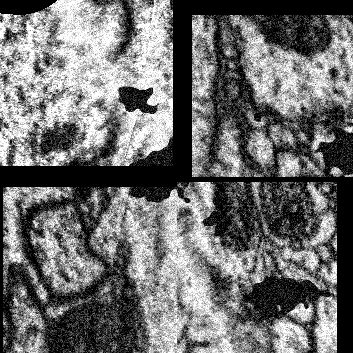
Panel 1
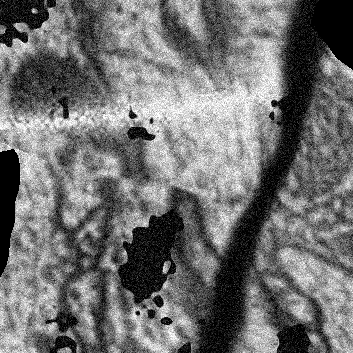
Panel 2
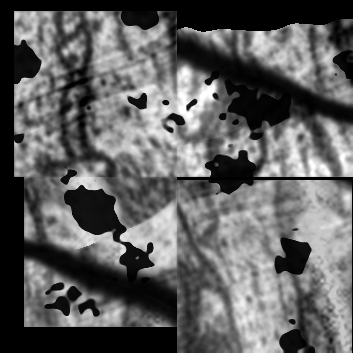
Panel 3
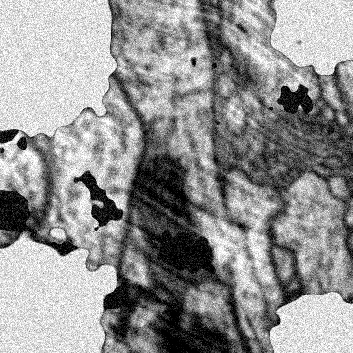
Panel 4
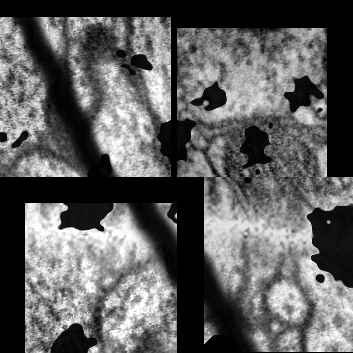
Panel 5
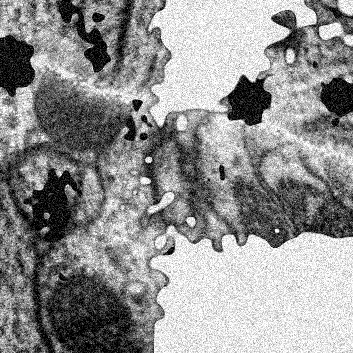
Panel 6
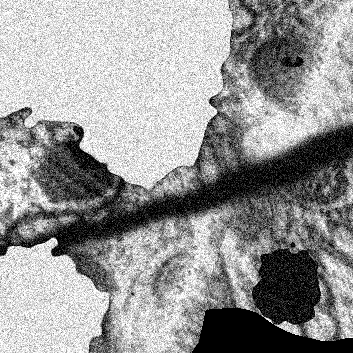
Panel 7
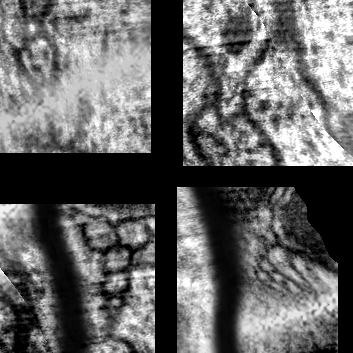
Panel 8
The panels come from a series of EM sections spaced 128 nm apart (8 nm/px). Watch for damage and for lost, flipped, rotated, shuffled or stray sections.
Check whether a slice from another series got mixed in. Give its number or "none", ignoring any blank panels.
none

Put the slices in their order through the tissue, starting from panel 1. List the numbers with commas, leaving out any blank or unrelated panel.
1, 7, 6, 5, 2, 3, 8, 4

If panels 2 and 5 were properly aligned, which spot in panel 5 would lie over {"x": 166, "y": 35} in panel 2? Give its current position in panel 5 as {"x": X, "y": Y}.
{"x": 130, "y": 41}

